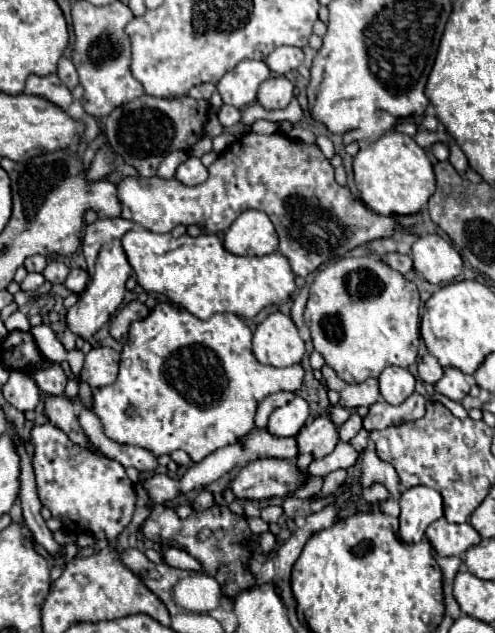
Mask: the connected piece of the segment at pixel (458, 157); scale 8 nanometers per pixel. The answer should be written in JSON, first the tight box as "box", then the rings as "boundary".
{"box":[449,140,467,174],"boundary":[[[451,140],[451,144],[449,144],[449,148],[451,148],[451,156],[449,156],[449,162],[453,164],[453,168],[459,172],[459,174],[465,174],[465,170],[467,170],[467,158],[465,158],[465,154],[461,152],[461,148]]]}

